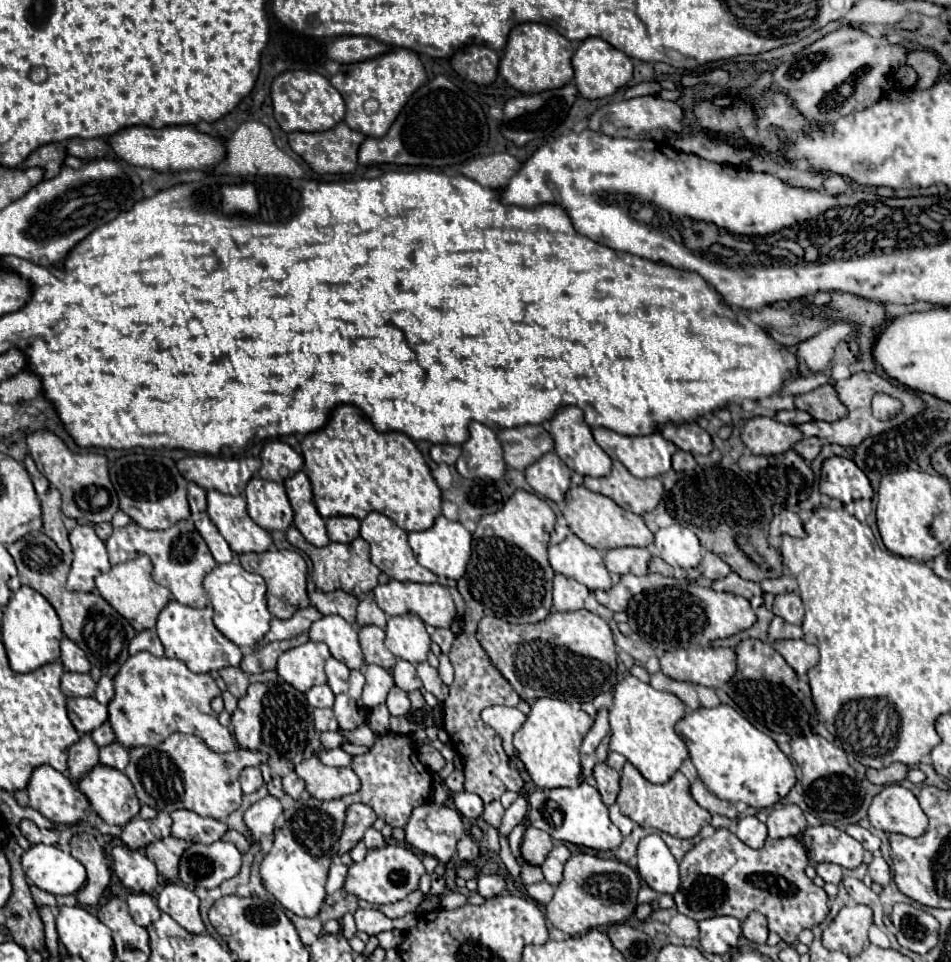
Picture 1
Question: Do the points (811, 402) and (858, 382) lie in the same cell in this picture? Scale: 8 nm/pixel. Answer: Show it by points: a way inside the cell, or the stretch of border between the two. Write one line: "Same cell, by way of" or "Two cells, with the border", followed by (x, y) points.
Two cells, with the border (812, 420), (832, 423), (839, 421), (839, 419), (844, 419), (848, 415), (848, 409), (841, 403), (834, 384)

